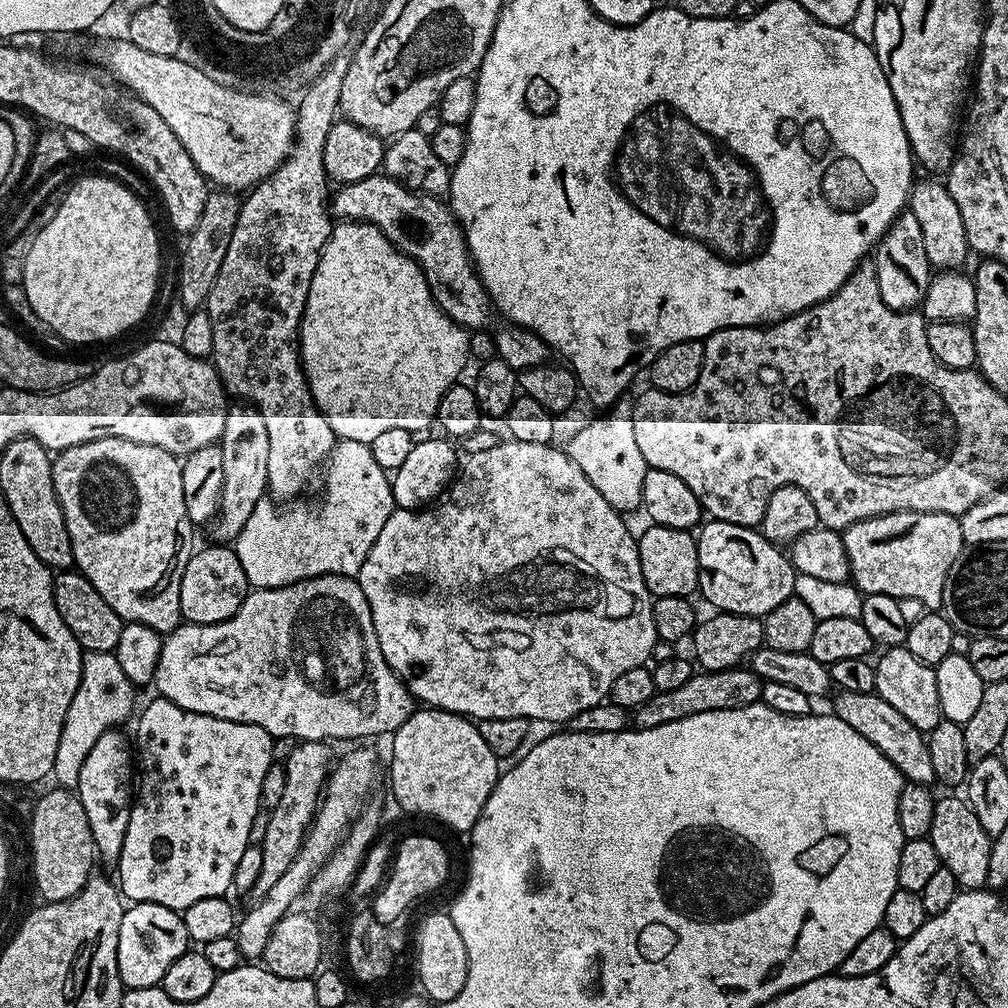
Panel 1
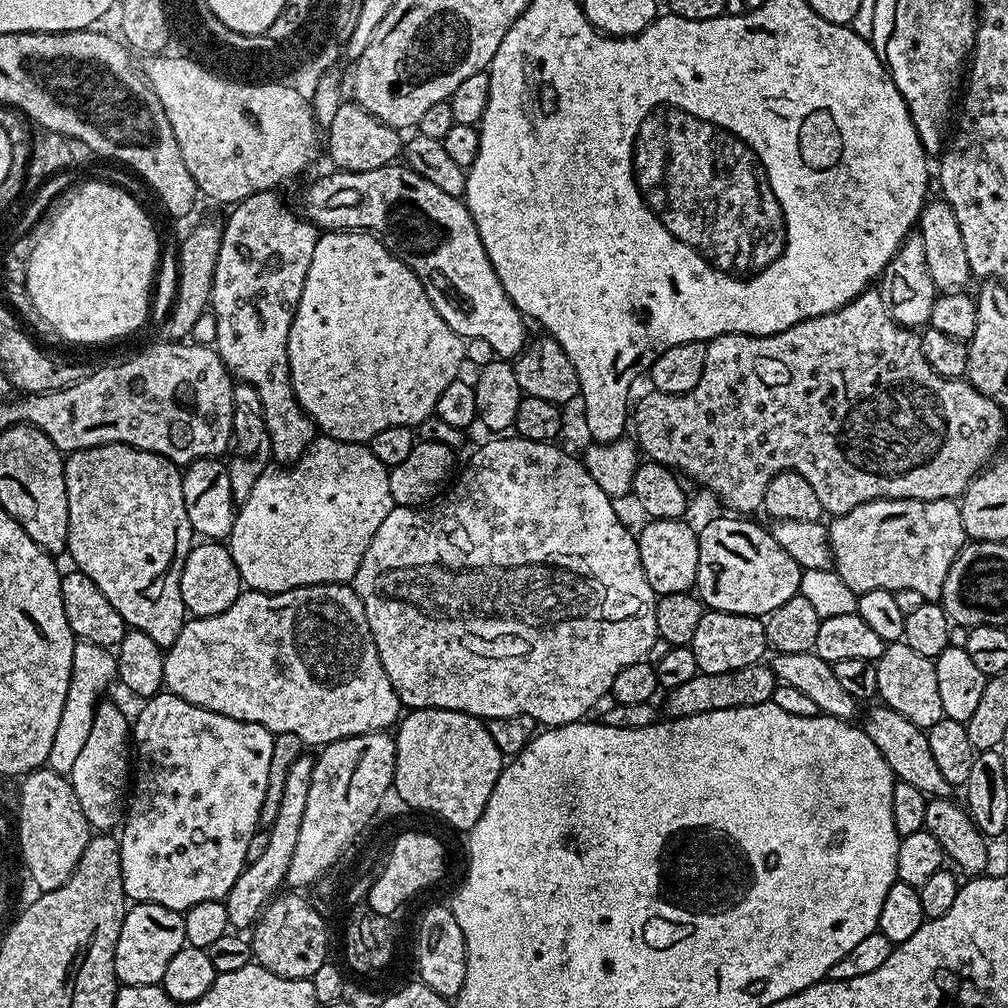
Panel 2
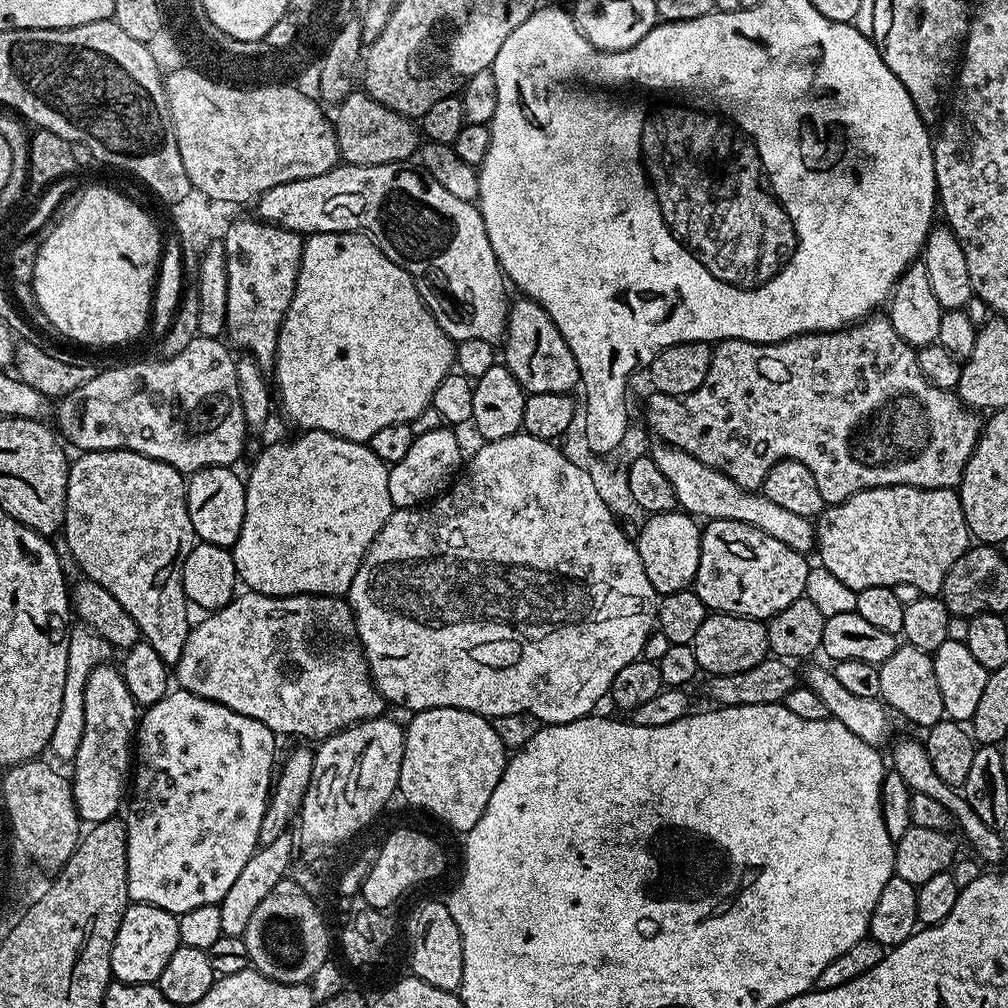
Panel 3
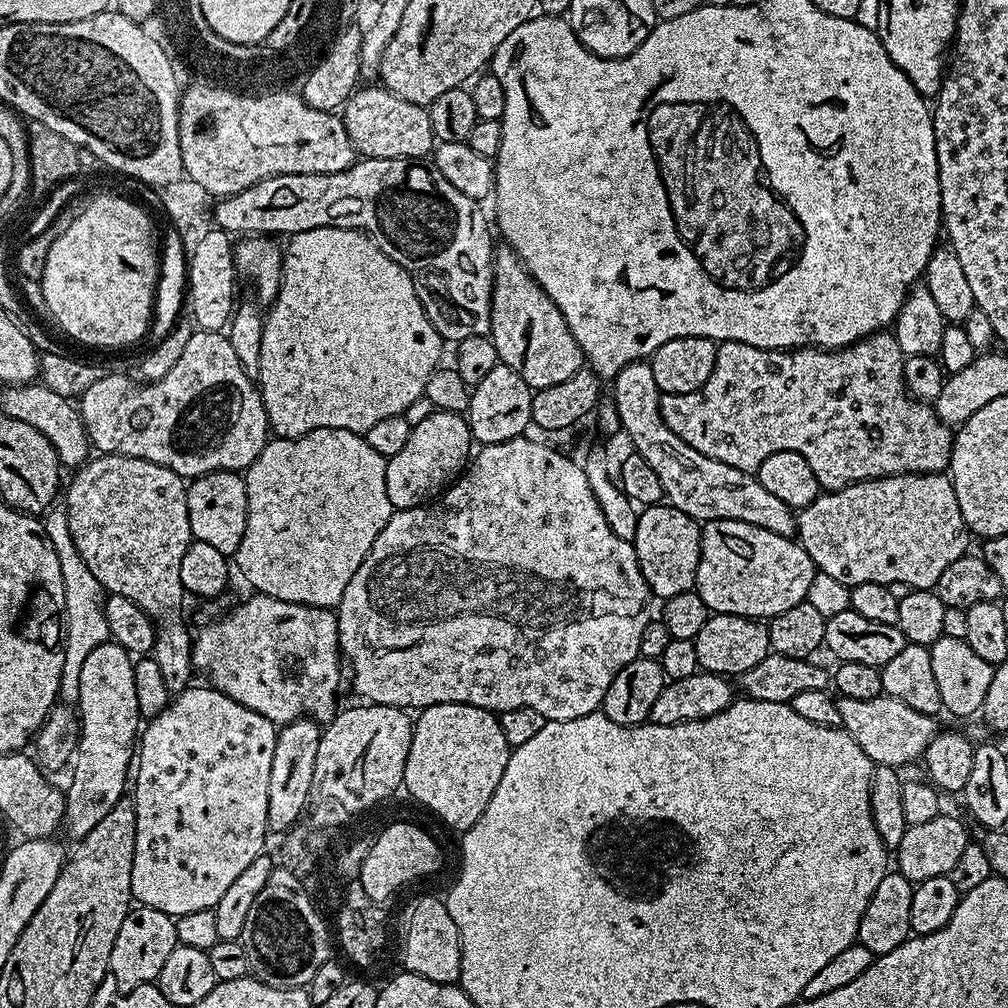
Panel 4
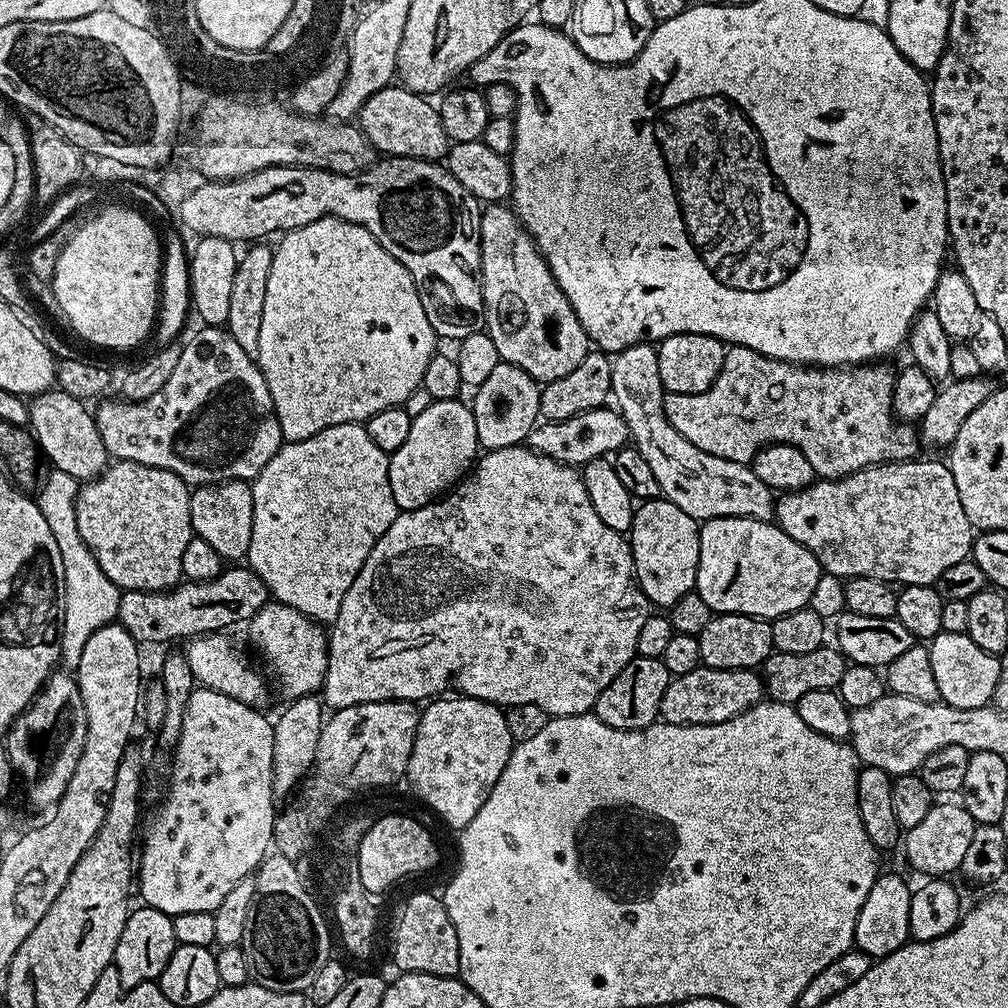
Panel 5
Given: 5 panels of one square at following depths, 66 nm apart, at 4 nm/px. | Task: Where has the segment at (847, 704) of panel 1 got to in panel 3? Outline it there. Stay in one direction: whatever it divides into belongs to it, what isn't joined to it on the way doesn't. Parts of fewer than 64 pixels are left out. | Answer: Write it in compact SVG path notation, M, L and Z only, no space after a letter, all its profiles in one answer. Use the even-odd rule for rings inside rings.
M919 739L900 740L896 745L894 744L891 745L891 748L893 747L892 760L890 756L891 771L896 772L902 778L902 782L906 782L906 786L912 789L913 793L924 794L940 802L949 812L955 827L960 827L961 834L968 839L969 846L986 863L992 864L988 866L996 866L996 863L1004 856L1004 840L1000 837L1001 833L997 829L986 826L986 822L982 822L982 818L978 818L978 814L974 814L970 802L966 802L963 791L952 788L946 782L942 782L942 778L938 778L934 766L930 762L930 754L926 754L923 743Z

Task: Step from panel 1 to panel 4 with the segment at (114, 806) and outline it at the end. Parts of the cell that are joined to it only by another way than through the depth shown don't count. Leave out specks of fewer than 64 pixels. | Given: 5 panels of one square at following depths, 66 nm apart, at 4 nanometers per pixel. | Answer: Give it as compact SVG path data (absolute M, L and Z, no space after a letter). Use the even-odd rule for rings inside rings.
M109 642L90 650L78 678L78 719L80 741L71 765L72 781L64 797L66 816L69 821L95 822L125 799L124 787L130 784L134 749L142 728L138 697L134 695L134 660L121 644Z

